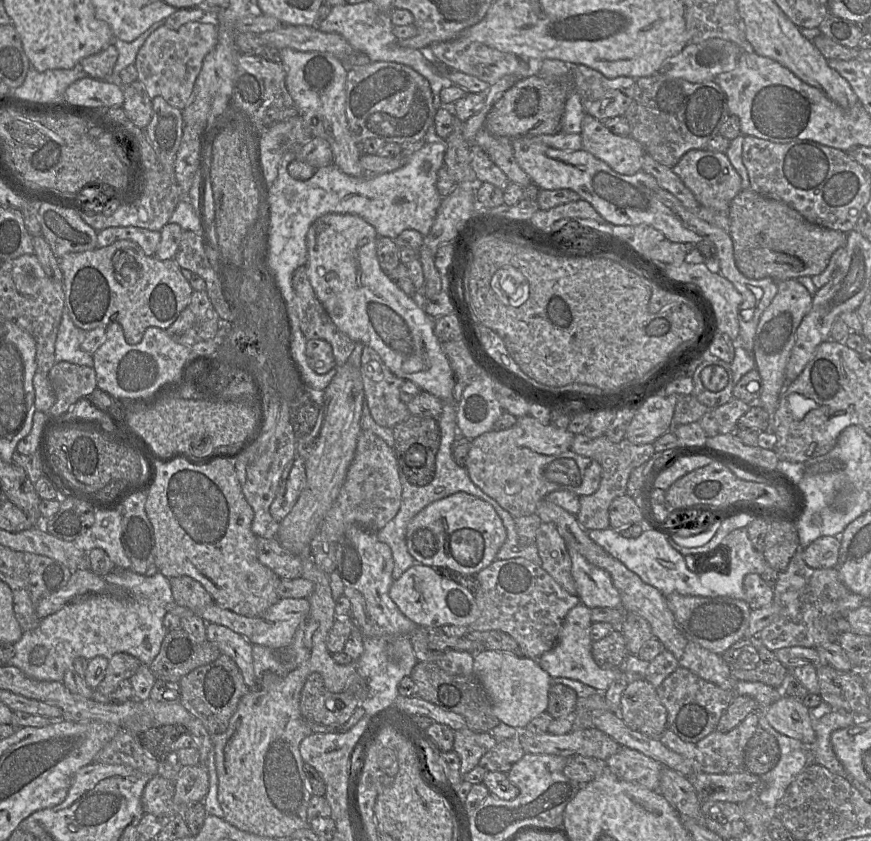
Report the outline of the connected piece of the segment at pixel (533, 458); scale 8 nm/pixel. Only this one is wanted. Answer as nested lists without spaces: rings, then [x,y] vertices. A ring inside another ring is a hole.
[[[517,425],[483,433],[471,441],[466,462],[472,482],[514,518],[535,513],[538,502],[550,492],[567,490],[578,496],[586,496],[598,489],[602,468],[596,460],[570,449],[554,455],[536,453],[518,445],[518,438],[522,434],[522,428]]]

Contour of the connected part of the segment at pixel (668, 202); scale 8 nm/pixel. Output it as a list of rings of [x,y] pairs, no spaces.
[[[537,137],[514,138],[511,144],[516,162],[530,177],[531,181],[541,190],[570,189],[575,191],[581,199],[590,203],[609,223],[622,226],[649,225],[662,232],[665,239],[671,242],[702,244],[708,253],[712,252],[714,267],[724,278],[733,284],[734,288],[742,297],[738,310],[738,344],[742,345],[747,352],[752,353],[754,337],[760,316],[777,293],[777,281],[772,278],[750,279],[745,277],[735,264],[733,243],[727,231],[696,217],[688,211],[673,194],[661,188],[652,175],[643,170],[638,171],[634,175],[619,174],[611,169],[604,161],[583,149],[577,151],[555,149],[537,141]]]

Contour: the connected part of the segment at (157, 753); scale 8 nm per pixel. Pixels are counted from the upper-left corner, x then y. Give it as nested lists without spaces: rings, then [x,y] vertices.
[[[172,724],[149,728],[137,736],[146,753],[162,762],[172,752],[178,737],[185,732],[185,726]]]

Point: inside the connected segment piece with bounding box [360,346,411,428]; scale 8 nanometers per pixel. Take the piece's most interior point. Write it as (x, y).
(381, 387)

